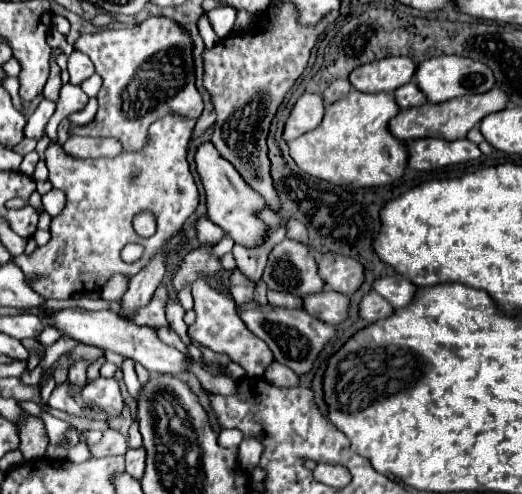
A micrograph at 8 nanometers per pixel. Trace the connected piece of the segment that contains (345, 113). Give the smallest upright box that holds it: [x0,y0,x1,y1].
[289,88,407,188]

